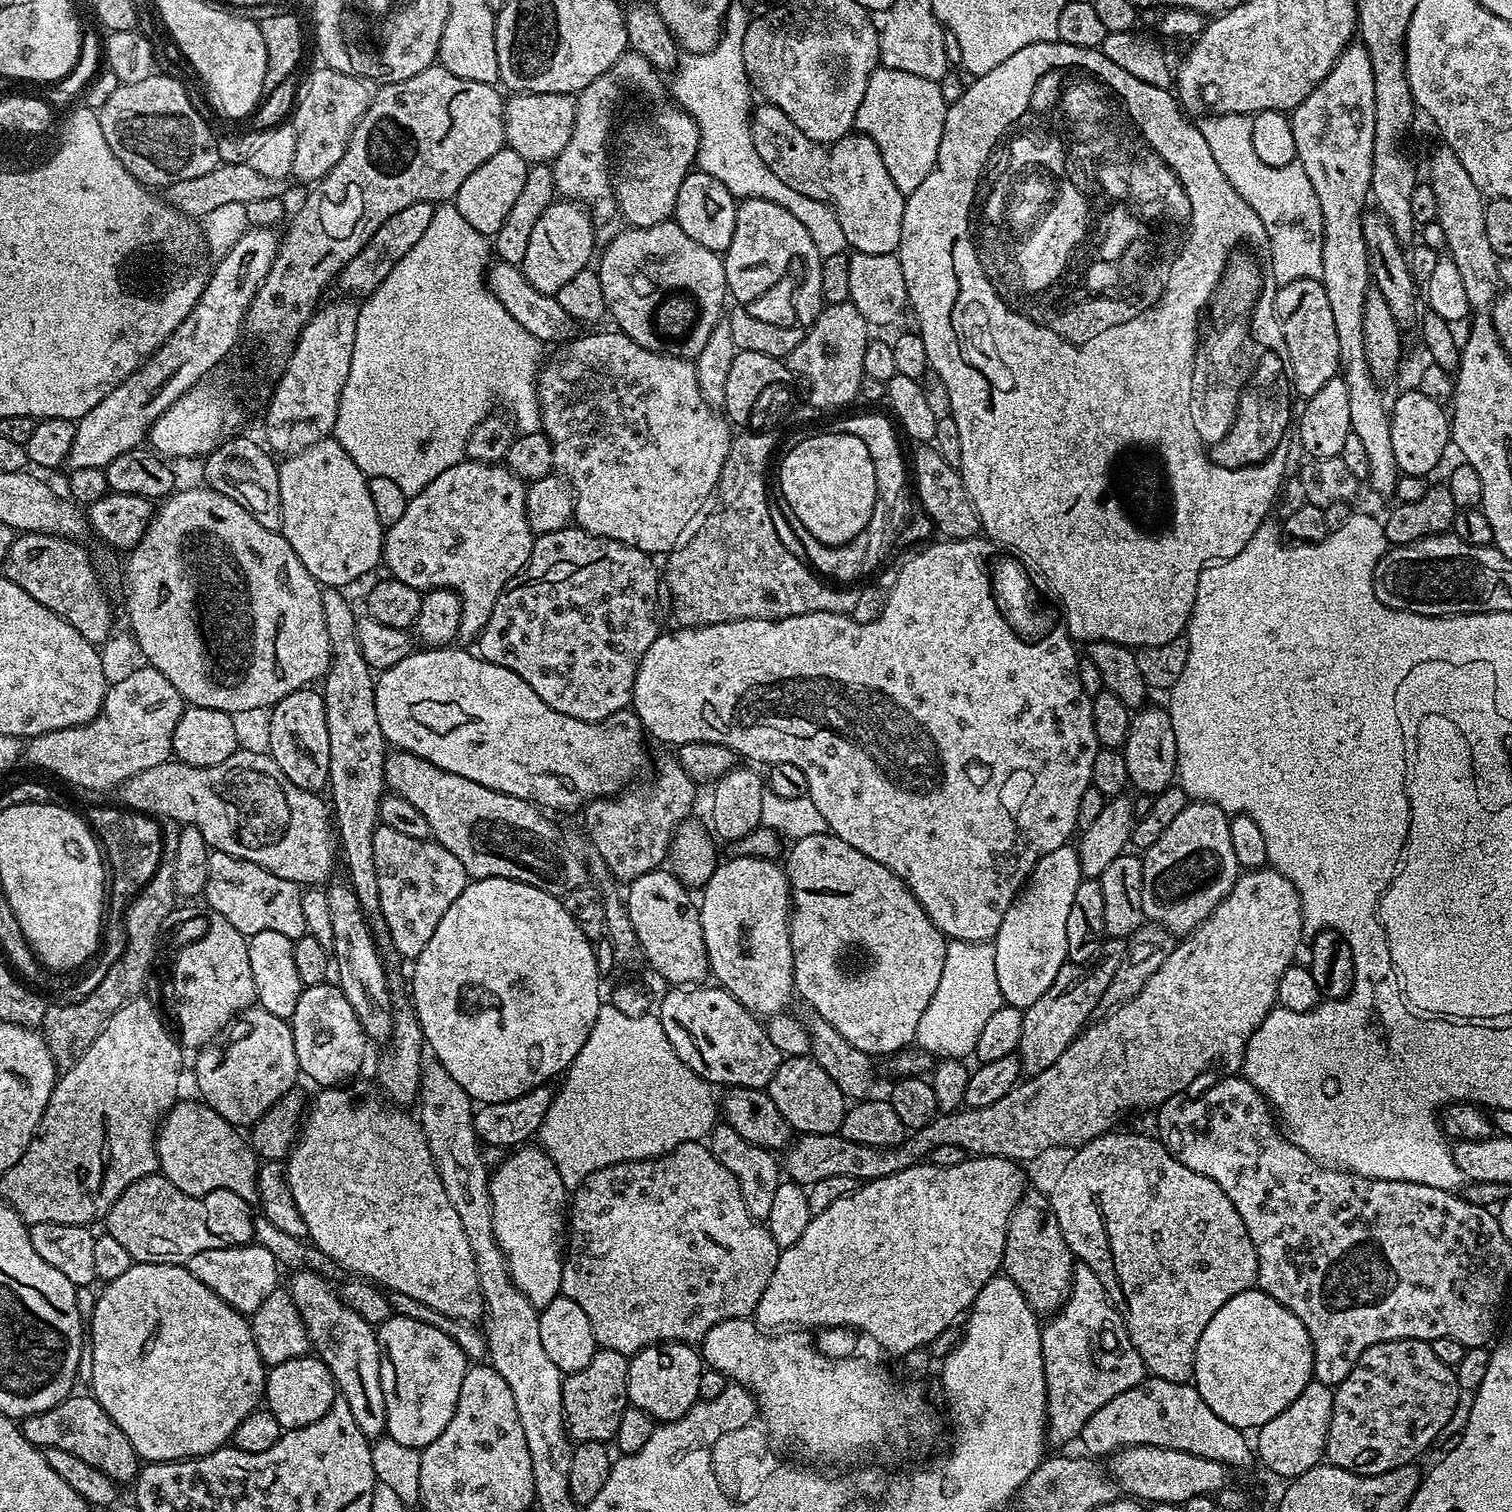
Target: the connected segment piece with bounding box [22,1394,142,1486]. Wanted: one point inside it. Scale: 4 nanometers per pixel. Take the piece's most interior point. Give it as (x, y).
(78, 1424)

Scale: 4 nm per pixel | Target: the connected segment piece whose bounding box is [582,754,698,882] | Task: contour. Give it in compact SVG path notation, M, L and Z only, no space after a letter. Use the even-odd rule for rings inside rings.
M672 754L657 762L656 777L645 788L636 787L628 786L615 796L589 800L582 808L591 851L606 862L609 872L620 882L642 878L642 874L650 874L669 859L672 837L682 822L680 808L694 807L698 791L698 785Z

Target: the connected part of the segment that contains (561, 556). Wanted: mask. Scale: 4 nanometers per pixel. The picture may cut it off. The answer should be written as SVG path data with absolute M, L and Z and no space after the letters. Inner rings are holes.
M569 526L562 530L554 530L550 534L536 536L532 542L532 553L526 562L526 566L516 577L505 584L498 598L494 602L494 610L490 614L490 622L480 631L478 637L478 654L486 662L494 666L506 666L506 670L514 670L550 710L558 710L558 714L566 714L570 718L585 720L591 724L598 724L601 720L610 718L615 712L625 711L631 705L632 691L634 690L634 678L638 674L638 666L650 650L654 638L660 635L662 625L656 621L656 607L660 604L660 592L662 596L662 572L649 553L638 550L634 546L626 546L622 542L614 542L605 536L595 536L585 532L579 526Z

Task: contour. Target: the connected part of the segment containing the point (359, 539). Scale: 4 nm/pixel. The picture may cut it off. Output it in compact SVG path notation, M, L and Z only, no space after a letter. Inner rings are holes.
M325 438L314 442L310 446L306 446L301 452L294 452L285 455L279 461L278 467L278 494L280 495L280 531L283 532L286 542L290 542L290 546L294 550L294 554L298 554L298 558L302 562L302 566L306 566L306 570L310 570L312 577L316 579L317 584L324 588L347 589L347 584L352 584L355 580L363 578L367 572L372 572L381 563L384 554L384 533L385 525L381 524L378 514L374 510L374 502L370 498L370 490L368 489L368 477L364 475L362 470L358 470L358 466L354 466L354 458L350 458L350 454L346 454L346 450L342 450L340 443L335 438Z

